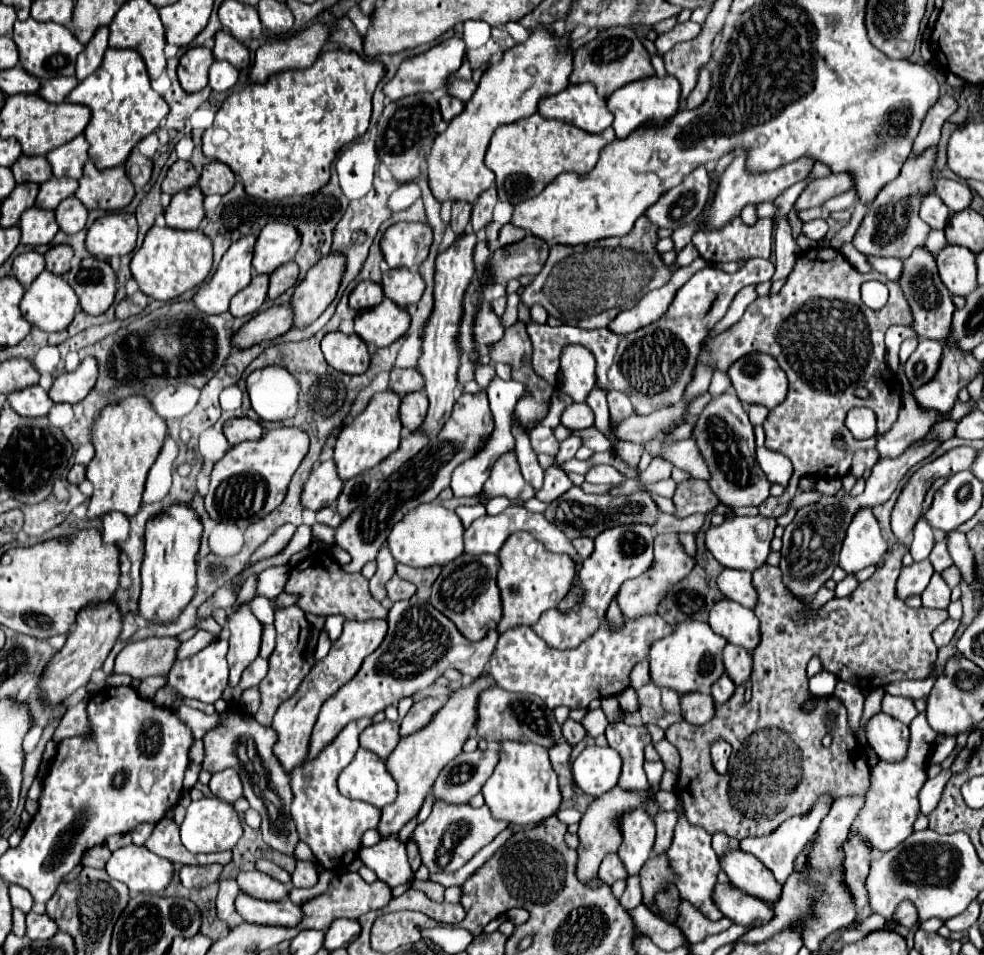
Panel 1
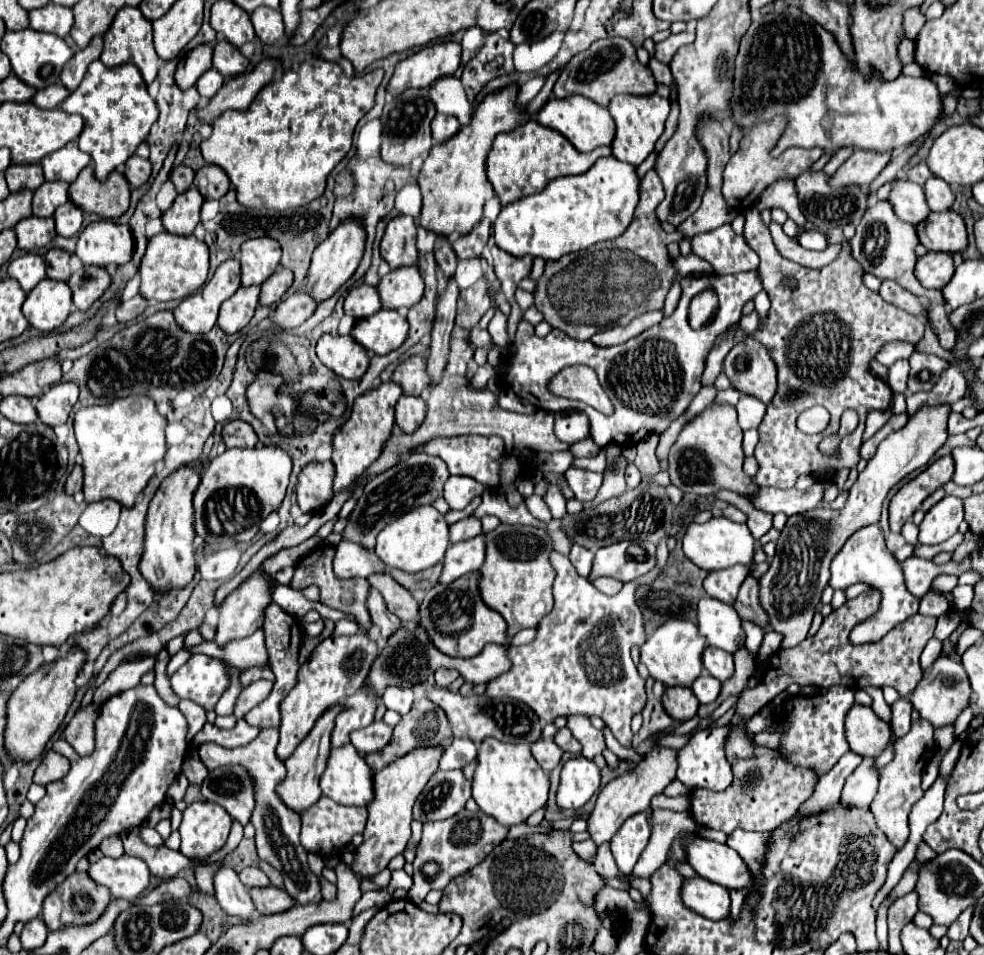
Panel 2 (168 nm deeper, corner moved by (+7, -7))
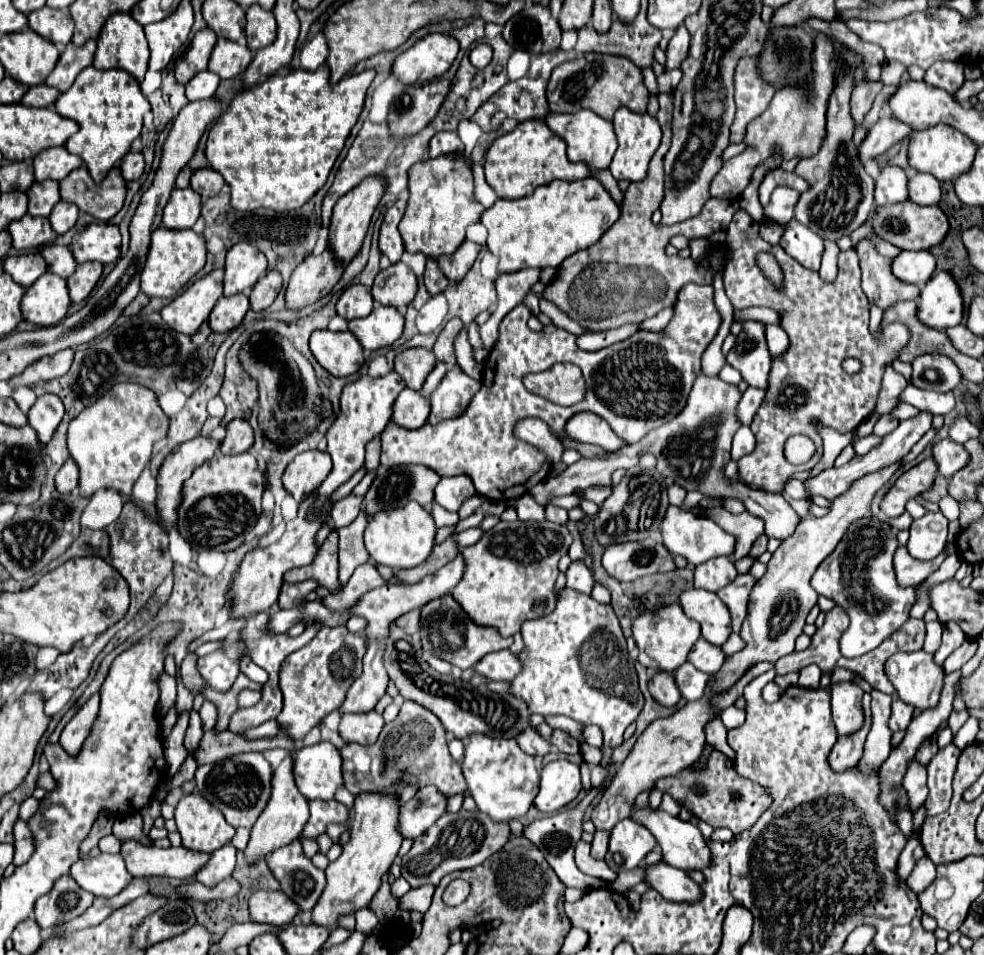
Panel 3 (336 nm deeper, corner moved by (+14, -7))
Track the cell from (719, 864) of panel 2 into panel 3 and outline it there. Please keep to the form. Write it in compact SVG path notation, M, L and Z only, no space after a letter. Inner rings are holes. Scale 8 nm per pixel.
M633 805L631 819L635 823L647 827L653 833L653 837L659 843L659 847L663 849L663 861L665 863L669 863L669 865L673 865L677 869L683 869L683 871L691 871L691 869L701 871L701 869L705 869L705 865L709 865L709 861L711 861L709 847L707 847L701 831L695 825L691 825L689 821L681 821L679 817L671 817L669 813L659 811L659 809L653 809L649 805L643 807L643 809L637 807L637 805Z

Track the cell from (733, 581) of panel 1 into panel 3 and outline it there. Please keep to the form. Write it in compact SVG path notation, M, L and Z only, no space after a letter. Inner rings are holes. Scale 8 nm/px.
M713 557L695 567L695 587L705 591L719 591L737 577L735 565L729 557Z

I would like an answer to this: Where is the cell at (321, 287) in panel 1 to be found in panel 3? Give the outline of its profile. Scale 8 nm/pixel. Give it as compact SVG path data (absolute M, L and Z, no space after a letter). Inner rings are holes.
M367 177L361 181L361 185L353 187L345 197L341 197L333 209L331 217L331 227L329 227L329 247L335 251L337 259L341 263L349 263L361 249L363 237L369 229L371 217L379 205L379 201L385 195L385 179L383 177Z

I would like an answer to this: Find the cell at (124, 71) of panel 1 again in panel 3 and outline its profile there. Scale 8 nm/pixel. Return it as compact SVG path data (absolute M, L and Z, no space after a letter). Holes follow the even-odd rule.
M85 67L69 91L61 93L55 103L61 117L79 123L79 131L65 143L67 151L79 155L87 165L93 181L101 183L111 167L131 149L131 143L139 137L143 127L143 115L149 111L149 101L139 89L139 81L125 73L123 69L97 71L95 67Z

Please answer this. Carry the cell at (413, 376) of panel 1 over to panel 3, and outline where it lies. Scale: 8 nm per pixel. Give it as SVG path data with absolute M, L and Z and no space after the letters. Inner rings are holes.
M417 347L417 349L405 349L395 357L395 371L403 377L409 389L419 391L425 383L425 377L431 373L431 369L437 365L437 359L433 351Z

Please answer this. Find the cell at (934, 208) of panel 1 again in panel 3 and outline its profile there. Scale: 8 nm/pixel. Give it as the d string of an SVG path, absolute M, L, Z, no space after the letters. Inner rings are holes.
M885 165L875 181L875 201L877 205L889 205L905 201L907 195L907 173L897 165Z

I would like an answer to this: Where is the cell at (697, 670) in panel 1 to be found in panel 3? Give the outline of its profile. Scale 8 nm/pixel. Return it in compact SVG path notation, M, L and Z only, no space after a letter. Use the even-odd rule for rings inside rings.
M677 603L659 607L655 611L645 611L633 619L633 637L639 647L639 663L655 671L673 673L677 667L681 667L687 661L695 641L701 637L699 633L697 621L689 619Z

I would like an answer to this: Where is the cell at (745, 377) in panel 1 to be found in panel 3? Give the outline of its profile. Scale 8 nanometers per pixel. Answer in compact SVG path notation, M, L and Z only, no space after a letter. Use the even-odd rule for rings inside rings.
M745 321L735 339L735 347L727 355L727 363L741 371L751 387L765 389L771 369L771 355L765 341L765 325L759 321Z

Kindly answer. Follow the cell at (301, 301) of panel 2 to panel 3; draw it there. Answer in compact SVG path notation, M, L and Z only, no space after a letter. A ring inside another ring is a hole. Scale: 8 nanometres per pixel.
M331 249L321 255L307 255L293 271L285 301L289 309L303 309L321 297L325 297L341 279L345 265L337 265L337 257Z

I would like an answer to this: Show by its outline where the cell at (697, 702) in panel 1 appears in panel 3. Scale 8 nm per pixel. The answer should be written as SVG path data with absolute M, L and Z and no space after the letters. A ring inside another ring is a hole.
M657 671L651 681L649 681L649 693L655 701L659 701L665 707L673 707L677 705L677 701L681 699L681 693L673 681L671 673L661 673Z

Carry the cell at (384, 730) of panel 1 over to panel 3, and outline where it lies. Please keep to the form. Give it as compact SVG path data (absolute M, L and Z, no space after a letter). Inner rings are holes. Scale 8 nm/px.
M377 711L369 713L343 713L339 723L339 735L345 743L371 745L377 741L383 729L383 717Z

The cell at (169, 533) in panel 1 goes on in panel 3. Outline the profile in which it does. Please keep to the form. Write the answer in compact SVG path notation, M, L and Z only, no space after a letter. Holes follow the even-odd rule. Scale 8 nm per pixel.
M195 437L177 445L163 461L157 475L157 511L161 515L163 527L167 531L175 529L177 505L181 503L181 485L191 477L197 465L203 465L205 459L211 459L219 441L209 437Z

